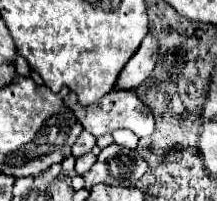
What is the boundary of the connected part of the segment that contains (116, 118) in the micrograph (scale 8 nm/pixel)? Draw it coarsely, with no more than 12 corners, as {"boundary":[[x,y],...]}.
{"boundary":[[112,90],[90,106],[70,92],[64,104],[94,136],[118,128],[154,132],[152,112],[130,90]]}

